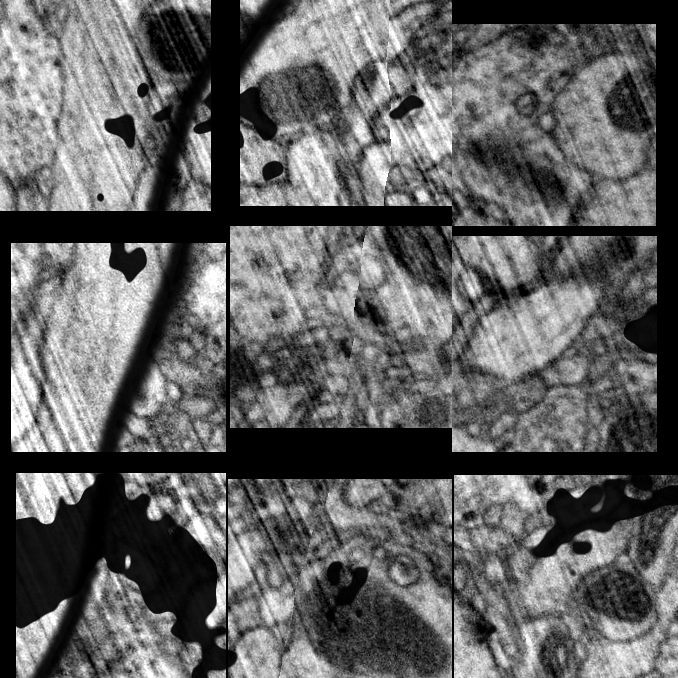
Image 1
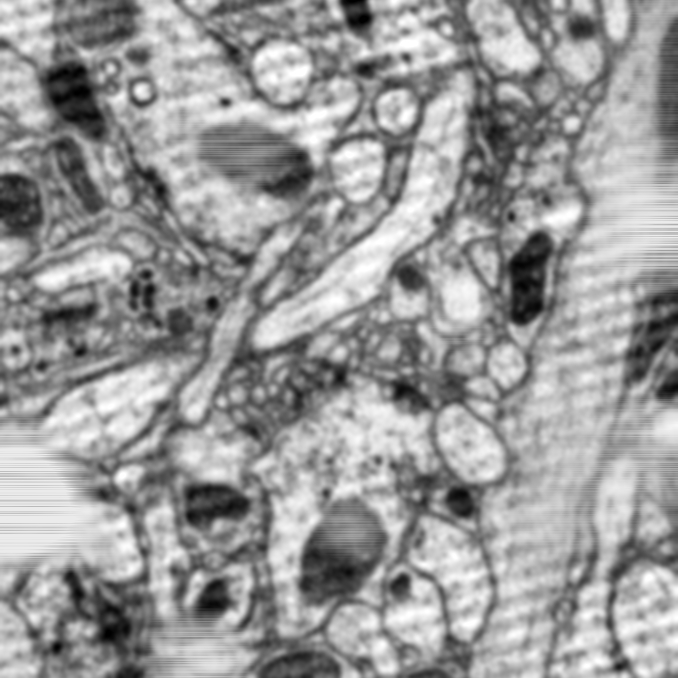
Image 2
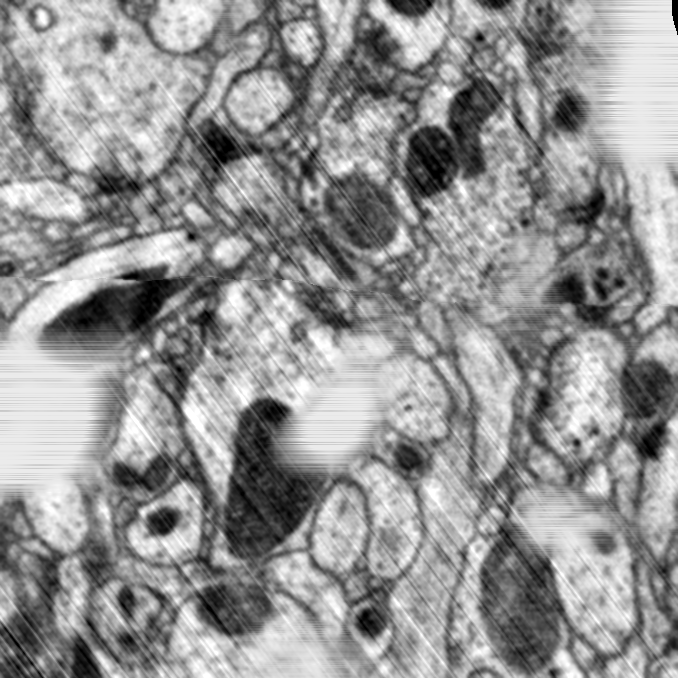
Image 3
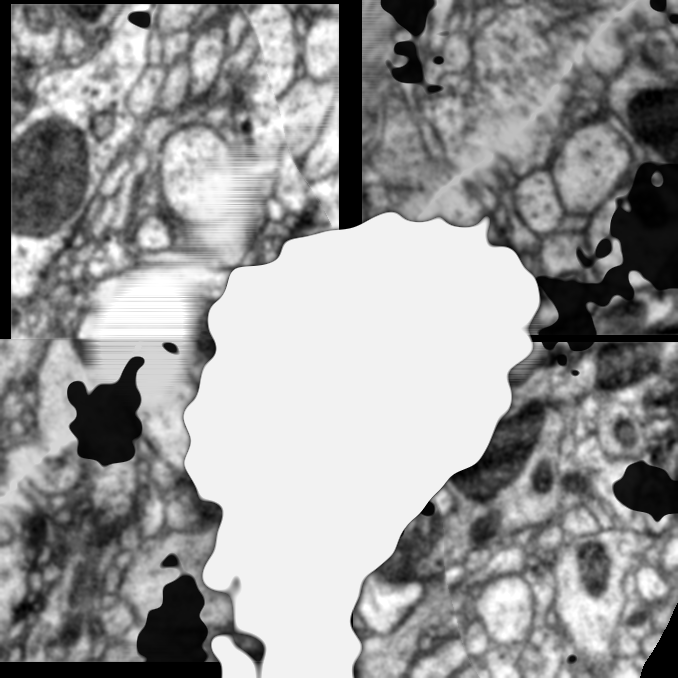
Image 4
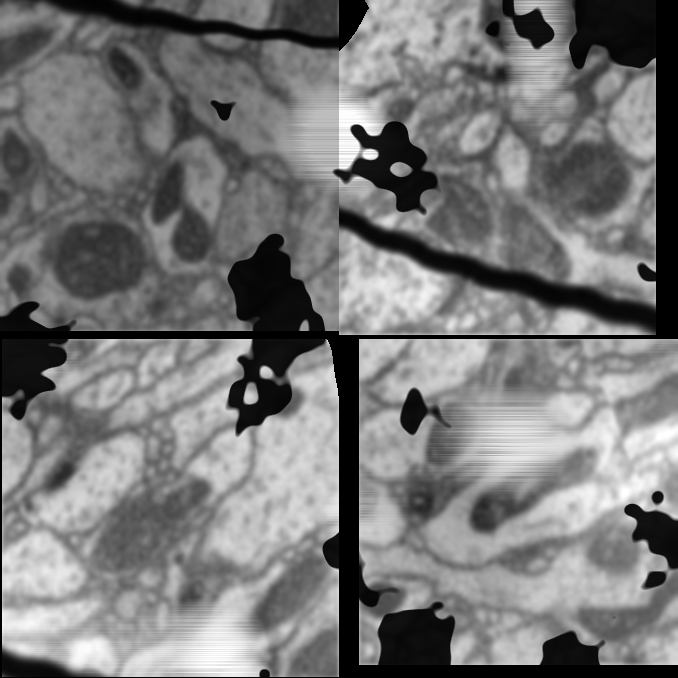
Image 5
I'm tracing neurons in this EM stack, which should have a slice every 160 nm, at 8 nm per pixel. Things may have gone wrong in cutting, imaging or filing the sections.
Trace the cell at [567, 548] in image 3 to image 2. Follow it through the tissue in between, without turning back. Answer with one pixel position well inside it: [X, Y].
[650, 610]

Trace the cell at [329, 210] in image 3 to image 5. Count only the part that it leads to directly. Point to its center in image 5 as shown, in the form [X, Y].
[387, 266]

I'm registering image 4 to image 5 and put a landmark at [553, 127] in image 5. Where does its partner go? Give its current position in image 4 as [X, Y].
[142, 236]

